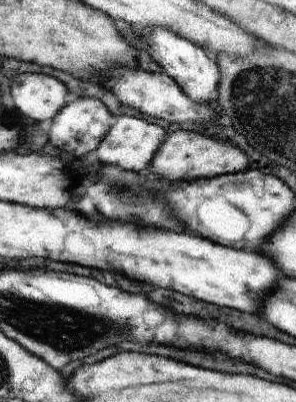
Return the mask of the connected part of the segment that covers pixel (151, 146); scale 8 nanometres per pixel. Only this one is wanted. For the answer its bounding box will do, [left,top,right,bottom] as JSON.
[93,115,168,174]

